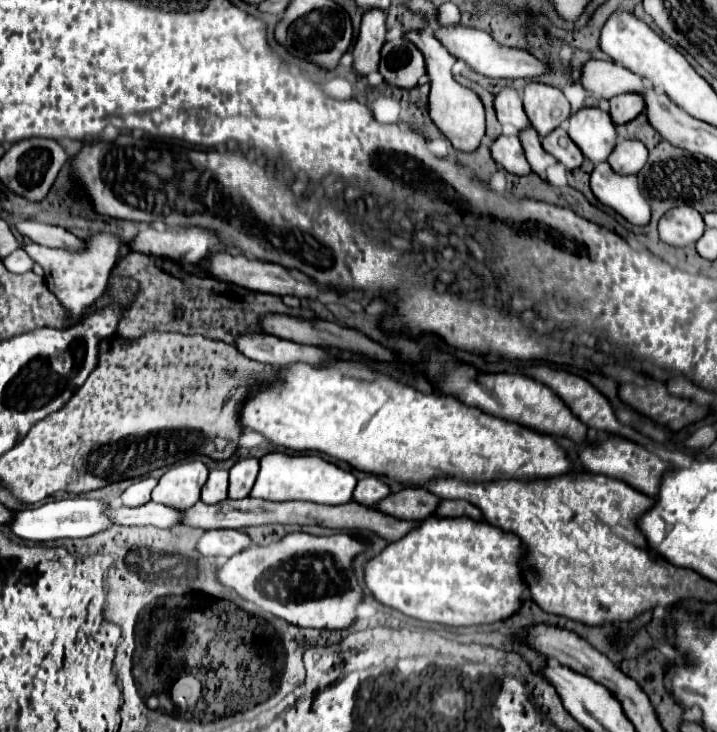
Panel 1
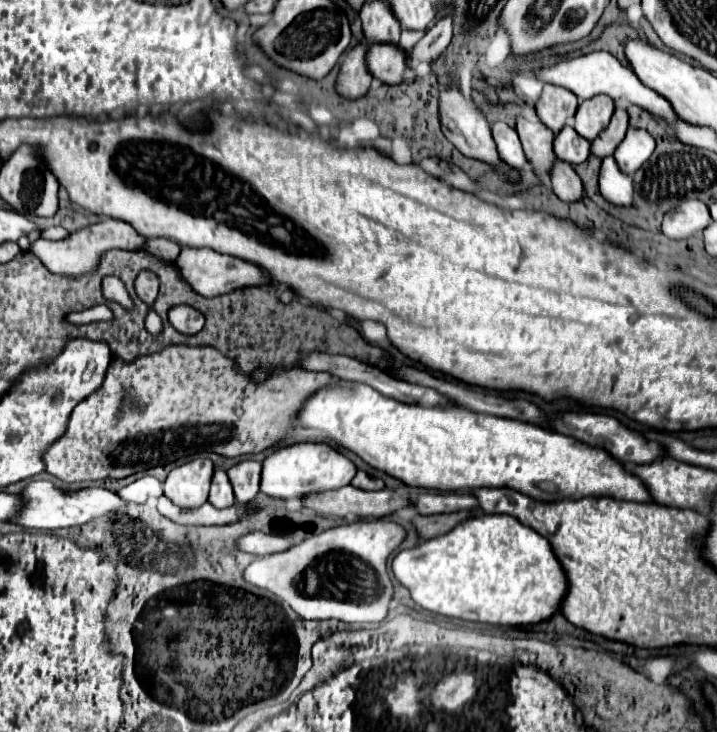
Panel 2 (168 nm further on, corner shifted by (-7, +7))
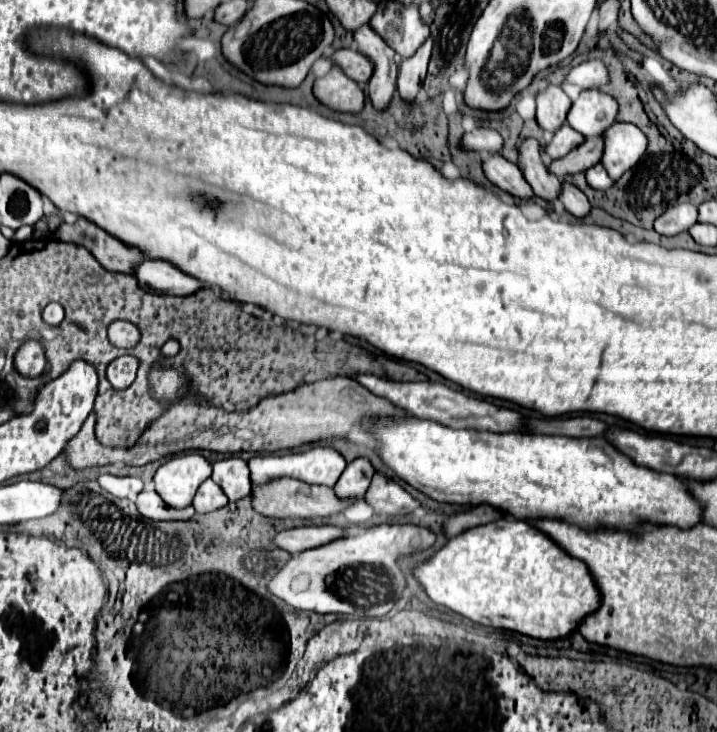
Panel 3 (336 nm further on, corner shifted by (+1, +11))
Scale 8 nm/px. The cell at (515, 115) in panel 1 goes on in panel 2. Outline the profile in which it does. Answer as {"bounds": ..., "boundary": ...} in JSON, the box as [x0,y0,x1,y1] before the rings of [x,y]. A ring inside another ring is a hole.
{"bounds":[516,119,554,173],"boundary":[[[516,119],[516,131],[522,141],[524,153],[528,161],[534,165],[538,173],[548,173],[554,163],[554,151],[552,151],[552,139],[554,133],[538,119]]]}

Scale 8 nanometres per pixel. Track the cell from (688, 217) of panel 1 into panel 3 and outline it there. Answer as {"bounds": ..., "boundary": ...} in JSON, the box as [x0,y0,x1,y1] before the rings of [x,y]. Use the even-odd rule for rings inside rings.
{"bounds":[654,203,698,237],"boundary":[[[678,203],[654,221],[654,231],[672,237],[682,231],[688,231],[696,223],[696,217],[698,217],[698,209],[692,203]]]}

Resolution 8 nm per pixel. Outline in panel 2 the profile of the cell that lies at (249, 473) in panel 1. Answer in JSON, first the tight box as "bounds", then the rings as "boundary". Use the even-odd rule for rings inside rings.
{"bounds":[228,461,262,503],"boundary":[[[240,461],[238,465],[228,469],[238,503],[248,503],[258,495],[260,473],[262,473],[262,465],[256,461]]]}

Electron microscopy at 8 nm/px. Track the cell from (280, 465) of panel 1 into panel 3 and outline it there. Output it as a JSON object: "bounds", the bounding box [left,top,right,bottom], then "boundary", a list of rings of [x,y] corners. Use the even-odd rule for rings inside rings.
{"bounds":[248,447,346,487],"boundary":[[[314,447],[310,451],[302,451],[302,453],[288,453],[288,455],[256,455],[248,461],[248,467],[250,467],[250,479],[256,483],[256,485],[262,485],[270,479],[278,479],[278,477],[294,477],[294,479],[302,479],[306,483],[312,483],[312,485],[326,485],[326,487],[334,487],[336,481],[340,479],[344,467],[346,467],[346,461],[344,457],[330,449],[330,447]]]}

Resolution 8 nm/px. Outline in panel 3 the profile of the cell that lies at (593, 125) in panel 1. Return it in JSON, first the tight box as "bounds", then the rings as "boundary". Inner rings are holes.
{"bounds":[568,89,618,139],"boundary":[[[586,89],[578,95],[568,111],[568,123],[572,129],[582,133],[586,139],[602,135],[618,115],[618,103],[612,95],[600,89]]]}

